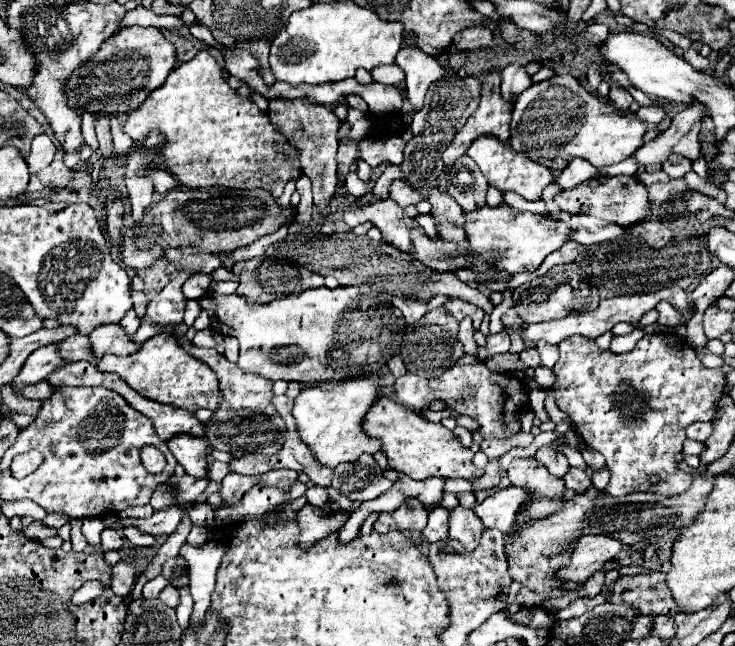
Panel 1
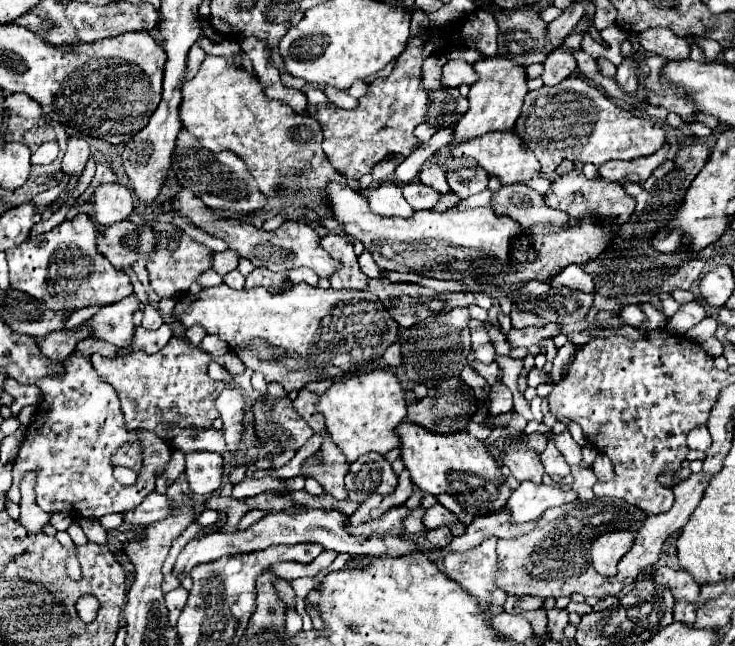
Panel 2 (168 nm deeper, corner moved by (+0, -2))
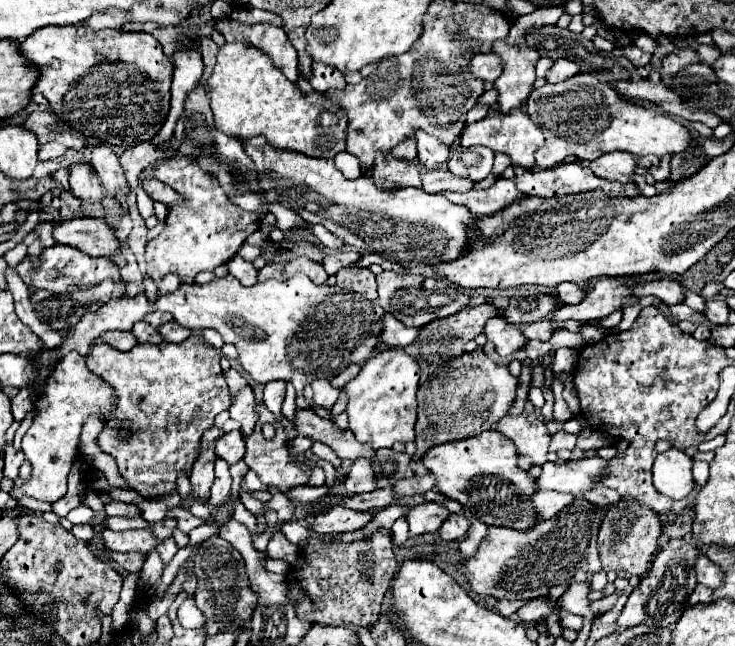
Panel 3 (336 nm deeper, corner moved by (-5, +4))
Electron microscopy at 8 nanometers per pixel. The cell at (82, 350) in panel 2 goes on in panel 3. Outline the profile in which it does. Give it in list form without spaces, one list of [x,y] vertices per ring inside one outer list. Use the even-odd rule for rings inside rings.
[[[105,332],[101,340],[117,350],[131,350],[137,344],[137,338],[133,336],[133,332]]]

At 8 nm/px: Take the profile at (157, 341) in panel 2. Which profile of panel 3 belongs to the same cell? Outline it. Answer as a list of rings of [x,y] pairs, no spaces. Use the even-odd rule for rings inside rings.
[[[167,322],[159,330],[161,330],[163,340],[167,340],[167,342],[183,342],[183,340],[187,340],[193,334],[189,328],[185,328],[185,326],[177,324],[177,322]]]

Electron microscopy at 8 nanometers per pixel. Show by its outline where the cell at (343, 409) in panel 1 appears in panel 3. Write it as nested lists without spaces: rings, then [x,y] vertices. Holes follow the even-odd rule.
[[[385,350],[371,360],[367,360],[361,372],[345,386],[349,404],[349,428],[355,438],[363,444],[373,444],[373,448],[391,448],[395,442],[415,440],[415,420],[417,420],[417,388],[419,388],[419,362],[405,350]]]

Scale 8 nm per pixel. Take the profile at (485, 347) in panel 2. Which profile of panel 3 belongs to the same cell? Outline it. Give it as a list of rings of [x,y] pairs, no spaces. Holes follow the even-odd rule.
[[[495,316],[487,322],[485,336],[487,336],[487,340],[491,340],[497,346],[499,356],[509,356],[511,352],[519,350],[521,346],[525,346],[529,342],[515,324],[505,322],[501,316]]]

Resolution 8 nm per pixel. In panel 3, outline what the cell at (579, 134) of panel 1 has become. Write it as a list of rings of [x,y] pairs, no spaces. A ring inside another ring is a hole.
[[[575,74],[561,84],[535,88],[527,98],[525,110],[545,134],[543,146],[535,152],[539,168],[561,164],[571,154],[589,162],[619,150],[631,152],[633,156],[675,156],[691,144],[691,132],[679,120],[623,100],[609,84],[599,82],[593,74]]]

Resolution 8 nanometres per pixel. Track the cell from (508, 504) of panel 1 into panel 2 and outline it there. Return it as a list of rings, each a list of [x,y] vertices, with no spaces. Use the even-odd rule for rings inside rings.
[[[522,482],[516,490],[512,490],[504,506],[504,512],[510,514],[510,526],[520,526],[540,518],[542,512],[548,508],[574,502],[574,498],[576,494],[570,488],[546,486],[546,484],[536,486],[532,482]]]

